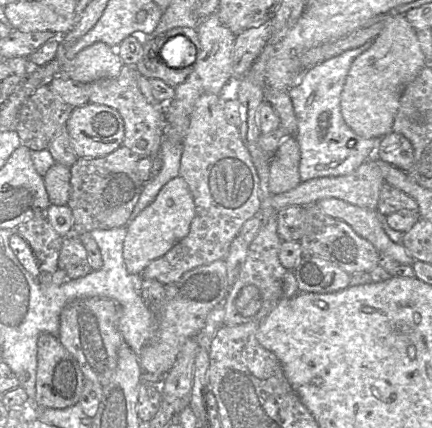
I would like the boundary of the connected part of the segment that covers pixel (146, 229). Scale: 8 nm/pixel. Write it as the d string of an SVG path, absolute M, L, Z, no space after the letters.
M178 175L167 182L154 201L127 225L123 243L123 258L127 270L131 274L140 274L151 261L167 253L187 236L194 216L195 204L192 193L185 179Z

